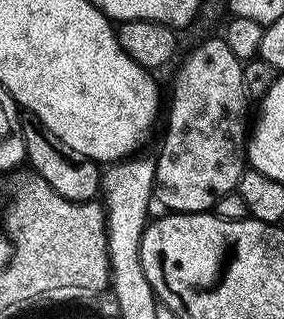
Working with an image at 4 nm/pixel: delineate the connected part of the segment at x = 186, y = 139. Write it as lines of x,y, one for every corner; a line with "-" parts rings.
223,37
207,39
193,48
181,63
177,76
173,79
173,100
168,100
169,124
161,139
161,148
155,154
157,181
155,184
156,202
165,206
169,213
196,215
209,213
216,208
220,199
227,193
237,190
240,179
247,170
246,146
247,132
251,127
249,106
251,100
243,85
245,63
227,46

